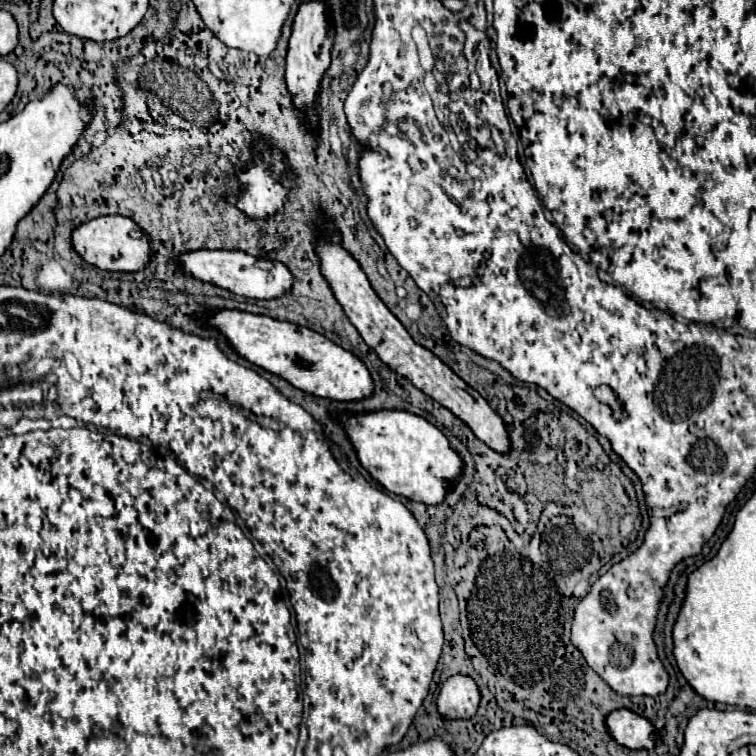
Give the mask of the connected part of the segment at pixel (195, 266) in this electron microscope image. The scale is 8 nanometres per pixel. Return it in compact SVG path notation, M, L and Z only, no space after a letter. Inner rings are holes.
M203 249L203 251L183 253L179 257L179 261L181 261L183 271L193 275L195 279L213 283L221 289L227 289L237 295L253 297L253 299L277 299L277 297L285 295L295 281L291 271L281 261L267 261L261 257L247 255L243 251L207 251L207 249Z

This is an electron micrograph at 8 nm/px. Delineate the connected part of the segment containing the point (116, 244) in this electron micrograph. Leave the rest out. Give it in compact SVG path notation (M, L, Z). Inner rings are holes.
M105 215L83 223L73 231L73 247L87 263L107 271L137 273L137 271L143 271L153 257L147 235L137 227L135 221L123 215Z

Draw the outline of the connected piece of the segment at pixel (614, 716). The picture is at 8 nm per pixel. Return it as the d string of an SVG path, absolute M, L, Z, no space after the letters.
M629 709L613 711L607 717L607 729L627 749L653 749L661 741L653 723Z

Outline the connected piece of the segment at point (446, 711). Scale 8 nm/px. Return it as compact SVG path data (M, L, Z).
M457 673L443 683L437 707L445 719L469 719L475 715L479 701L481 693L475 681L469 675Z

